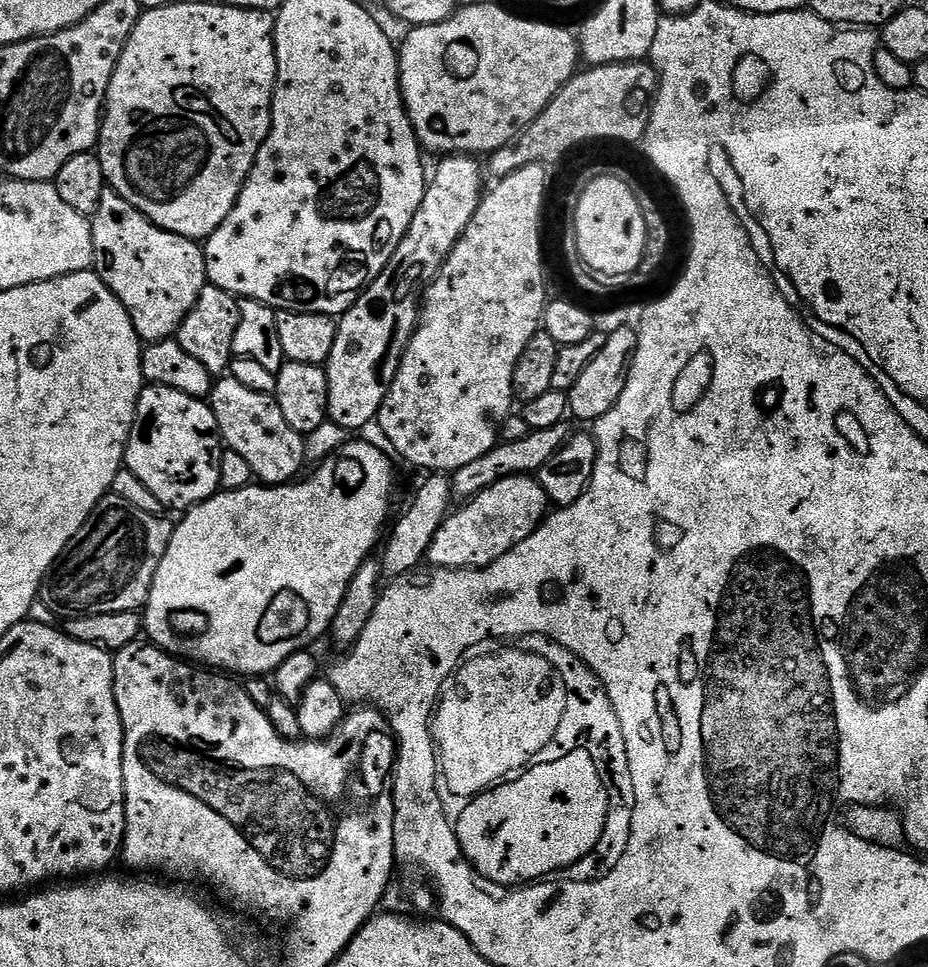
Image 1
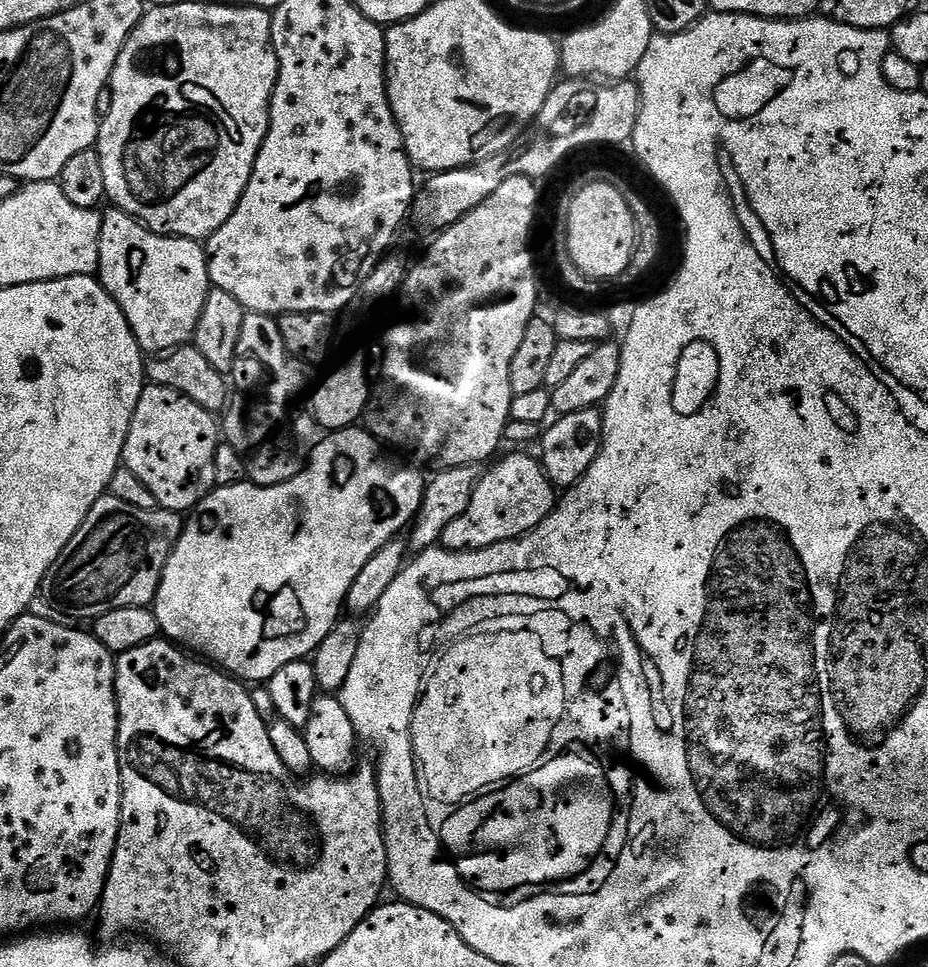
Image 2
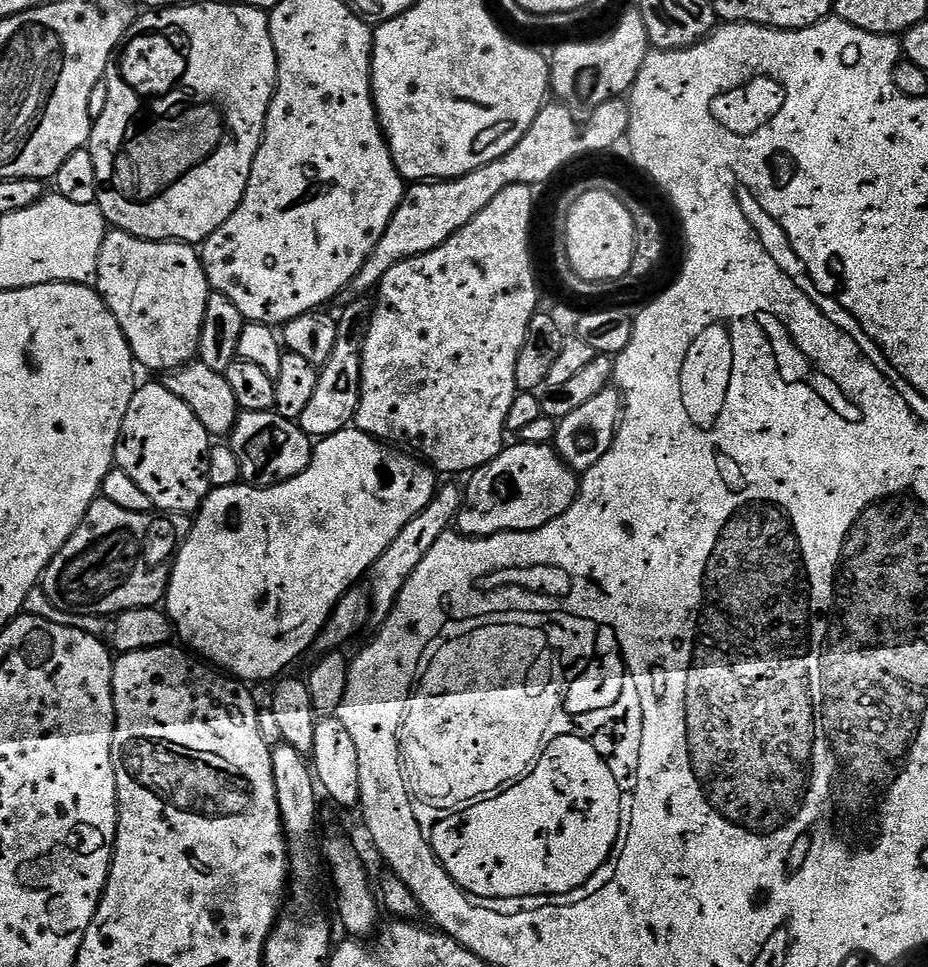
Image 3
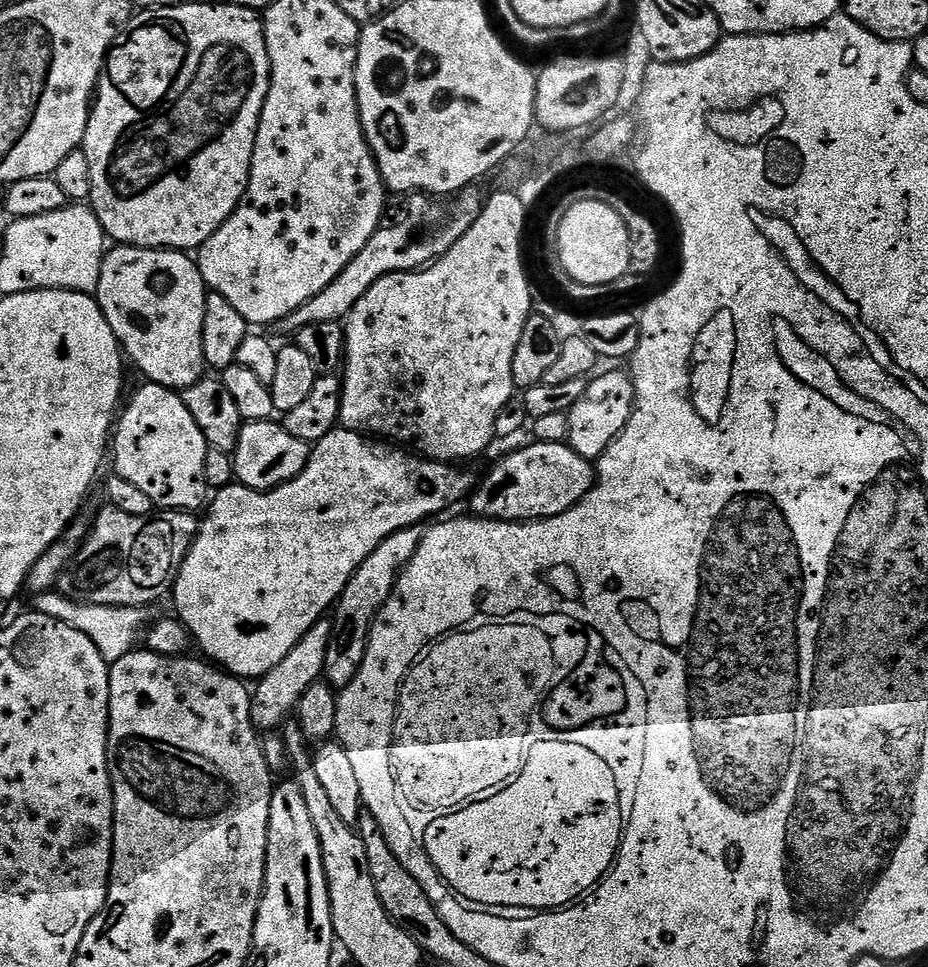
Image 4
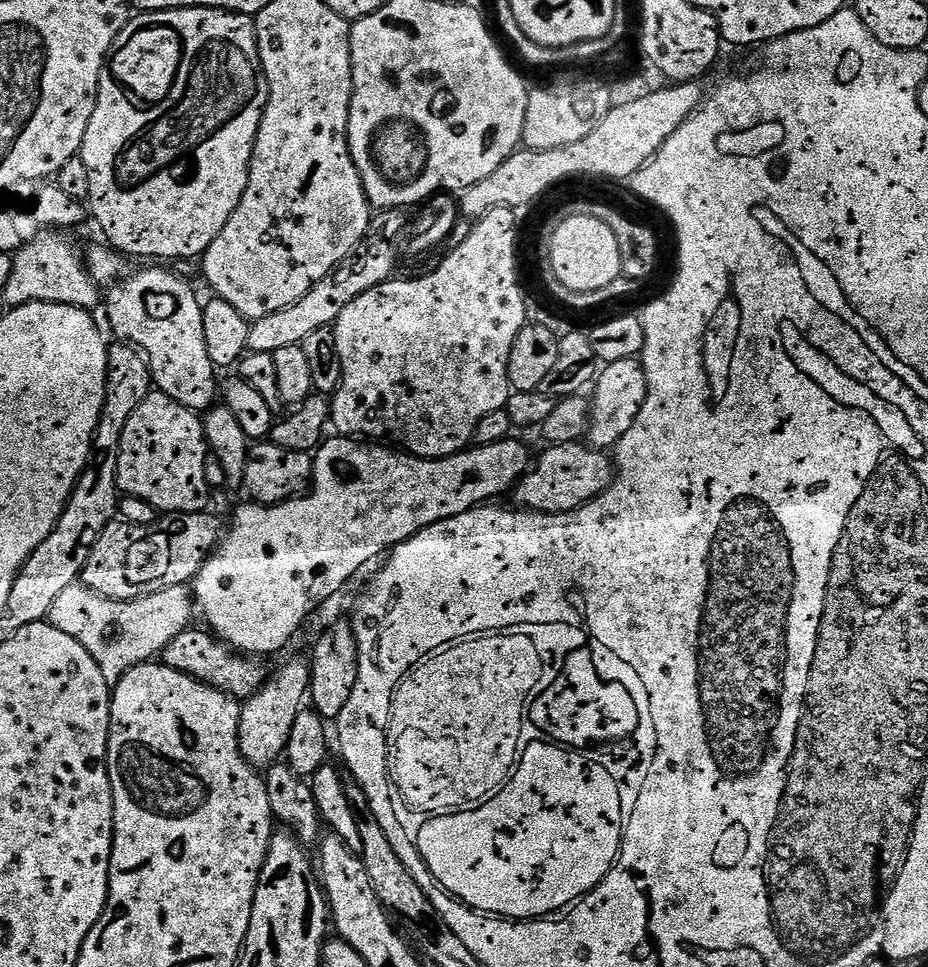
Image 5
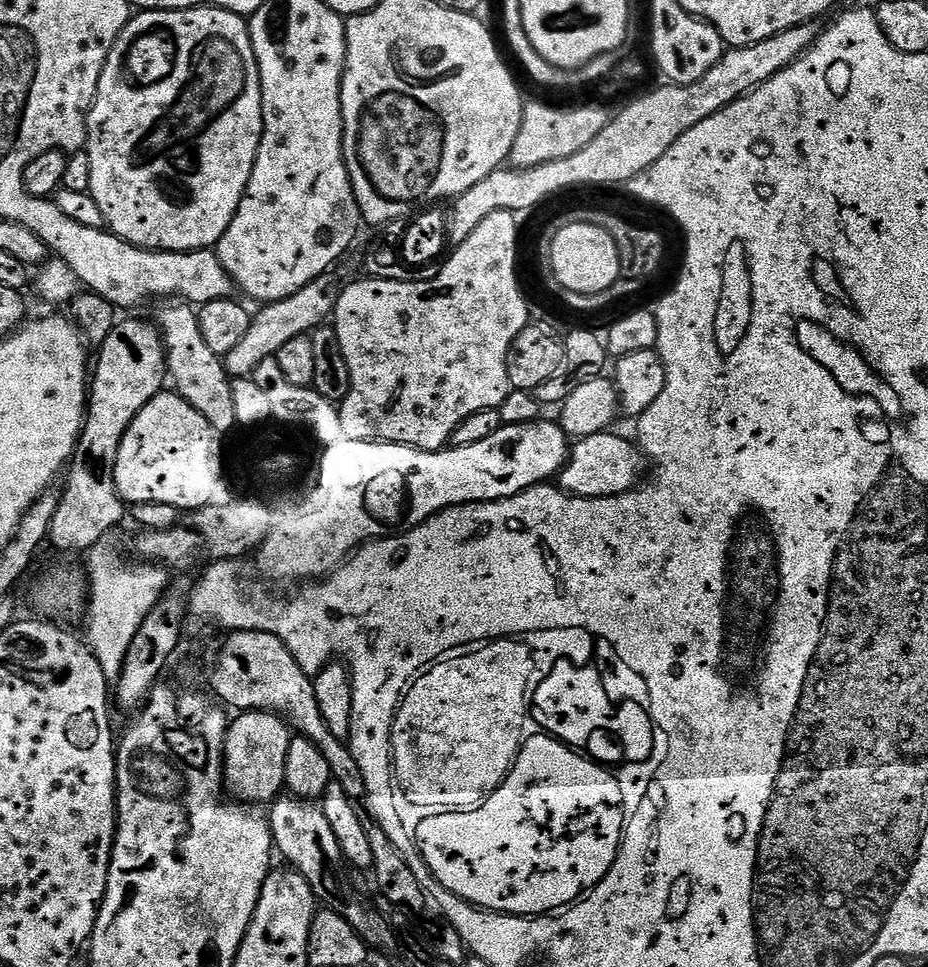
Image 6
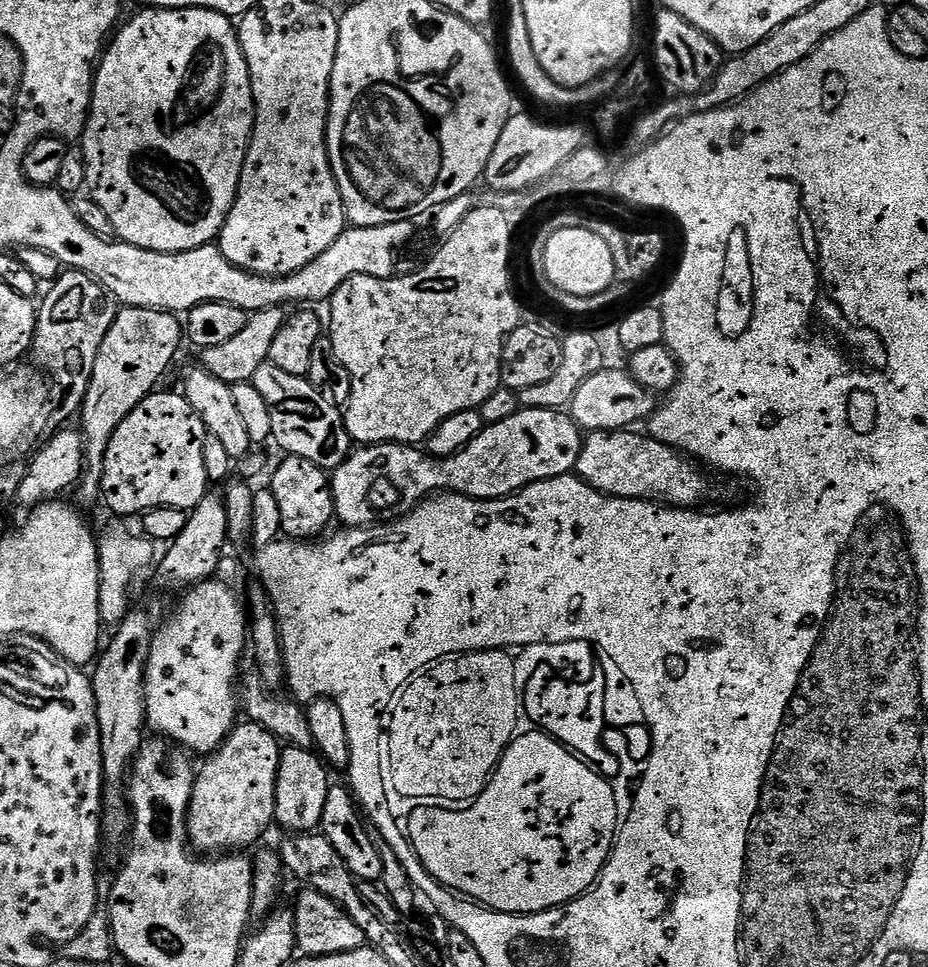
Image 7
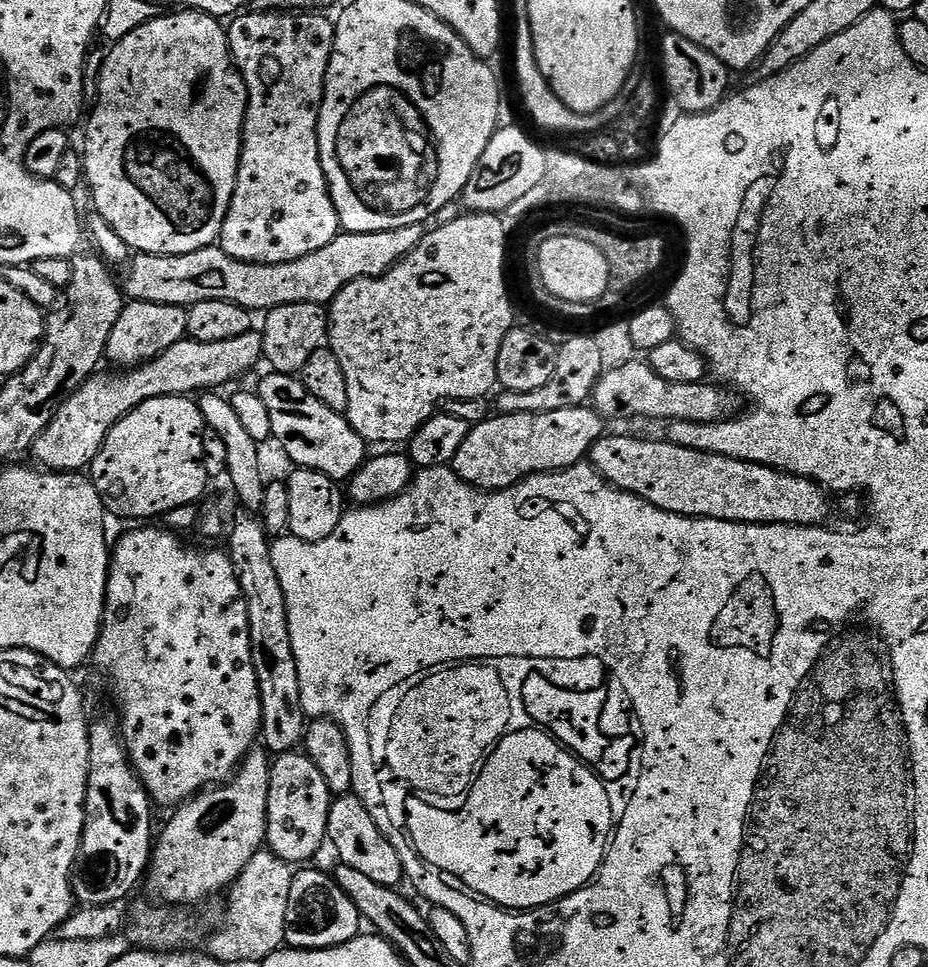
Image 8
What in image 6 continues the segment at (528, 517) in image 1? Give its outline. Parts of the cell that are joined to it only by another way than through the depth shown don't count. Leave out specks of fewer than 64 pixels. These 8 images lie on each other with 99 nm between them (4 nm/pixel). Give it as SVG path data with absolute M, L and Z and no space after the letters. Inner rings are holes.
M605 430L598 434L590 434L586 438L575 441L568 453L568 461L558 473L558 484L569 496L581 496L590 498L602 498L603 496L621 496L631 492L633 488L641 483L644 468L646 472L646 457L639 447L631 439L624 436L615 436L615 431Z

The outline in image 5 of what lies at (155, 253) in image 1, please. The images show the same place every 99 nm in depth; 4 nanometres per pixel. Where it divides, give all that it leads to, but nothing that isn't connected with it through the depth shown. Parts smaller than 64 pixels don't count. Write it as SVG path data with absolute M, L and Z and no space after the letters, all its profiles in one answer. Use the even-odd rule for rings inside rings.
M152 267L156 268L125 275L107 289L108 324L121 341L136 344L144 351L153 385L159 391L203 414L218 400L218 369L206 354L206 337L202 335L204 304L178 273L168 269L171 267Z

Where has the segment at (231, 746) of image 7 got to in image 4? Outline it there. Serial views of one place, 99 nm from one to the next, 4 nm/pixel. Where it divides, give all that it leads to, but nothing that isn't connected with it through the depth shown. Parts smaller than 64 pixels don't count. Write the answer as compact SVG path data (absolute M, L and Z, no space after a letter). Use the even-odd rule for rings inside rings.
M328 622L316 624L307 636L300 639L298 646L294 646L294 650L290 650L290 654L278 662L278 666L274 666L274 670L259 677L257 684L260 685L252 692L252 723L257 729L279 729L291 717L288 715L291 712L293 715L299 709L302 694L306 694L306 690L310 690L310 686L323 677L333 629L333 625Z

